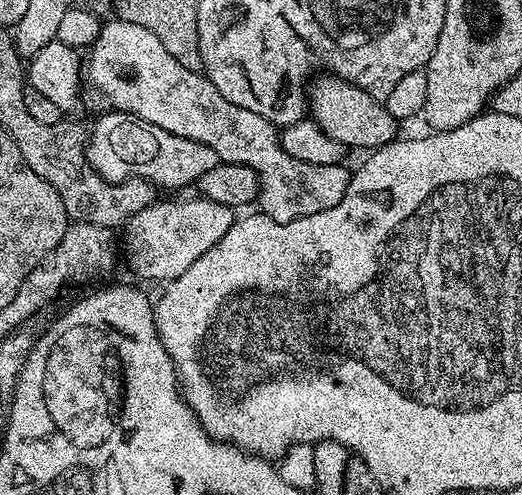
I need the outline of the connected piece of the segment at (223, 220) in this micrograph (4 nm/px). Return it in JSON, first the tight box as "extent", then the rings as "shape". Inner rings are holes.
{"extent":[124,196,235,284],"shape":[[[201,196],[178,202],[155,201],[132,215],[124,226],[128,262],[140,277],[156,280],[158,284],[168,283],[206,254],[222,235],[229,232],[235,221],[233,209]]]}

